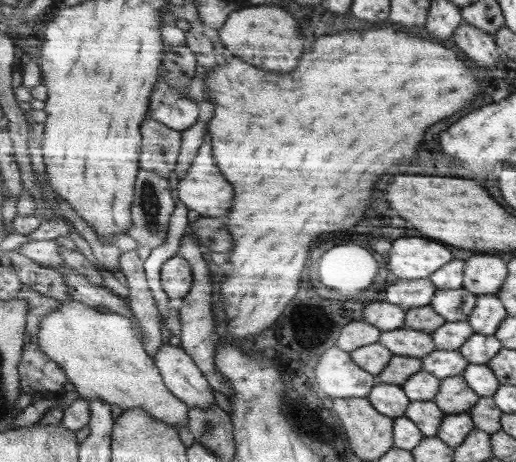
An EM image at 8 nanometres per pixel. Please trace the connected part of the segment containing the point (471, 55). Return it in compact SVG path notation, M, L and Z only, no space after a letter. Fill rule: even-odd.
M461 23L452 37L455 45L461 49L462 53L465 53L467 61L475 61L471 63L473 67L481 71L491 71L493 65L499 61L500 55L493 34Z

